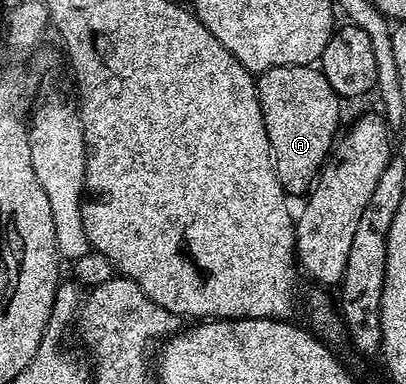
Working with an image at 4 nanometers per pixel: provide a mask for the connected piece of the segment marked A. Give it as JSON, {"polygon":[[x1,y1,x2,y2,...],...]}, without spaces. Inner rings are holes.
{"polygon":[[316,66,308,67,276,67,260,72,256,76,257,96,263,113,263,121,267,129,269,144,273,150,273,164,286,196,304,196,316,180,335,140,338,138,337,122,341,119,342,100,327,85,327,77]]}

